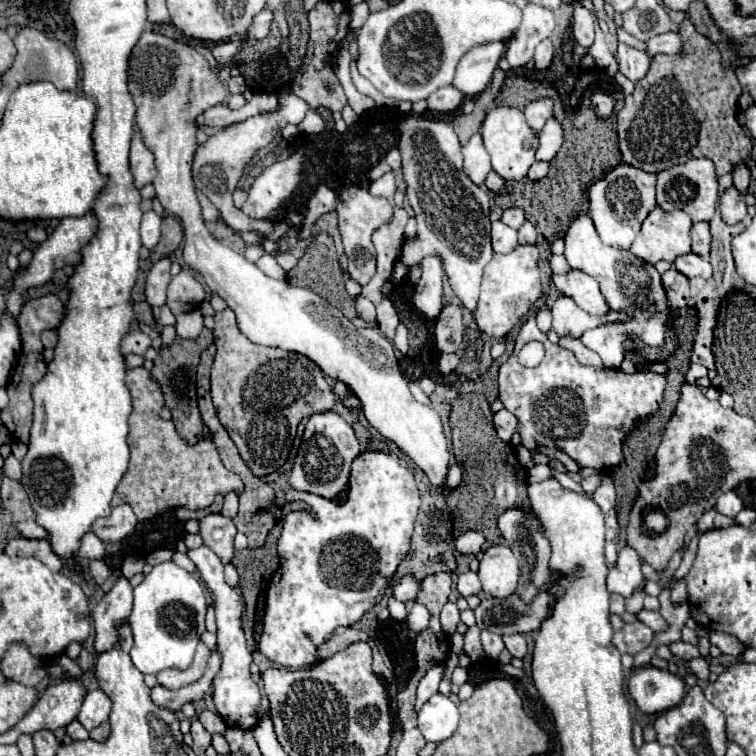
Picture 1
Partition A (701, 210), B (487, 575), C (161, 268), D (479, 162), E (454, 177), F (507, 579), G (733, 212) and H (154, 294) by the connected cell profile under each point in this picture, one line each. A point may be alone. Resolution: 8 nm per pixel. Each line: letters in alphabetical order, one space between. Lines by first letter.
A
B F
C H
D
E
G

